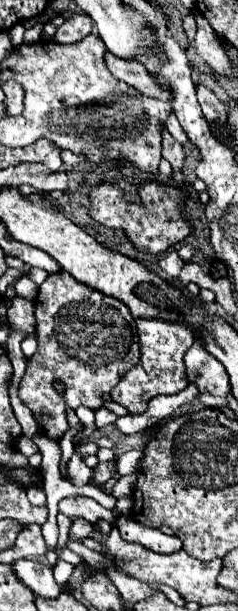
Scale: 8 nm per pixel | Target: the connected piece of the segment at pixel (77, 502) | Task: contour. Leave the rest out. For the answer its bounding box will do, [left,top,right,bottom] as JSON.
[59,497,109,523]

